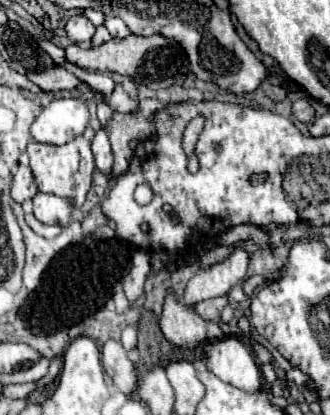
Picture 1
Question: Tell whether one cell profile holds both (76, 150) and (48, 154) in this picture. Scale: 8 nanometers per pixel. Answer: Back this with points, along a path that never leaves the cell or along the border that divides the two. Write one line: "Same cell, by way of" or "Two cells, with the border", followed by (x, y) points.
Same cell, by way of (62, 153)

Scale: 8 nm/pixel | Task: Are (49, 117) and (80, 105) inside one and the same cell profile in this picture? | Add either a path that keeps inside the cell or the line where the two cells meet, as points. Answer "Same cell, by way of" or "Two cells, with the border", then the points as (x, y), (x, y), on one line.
Same cell, by way of (69, 119)

